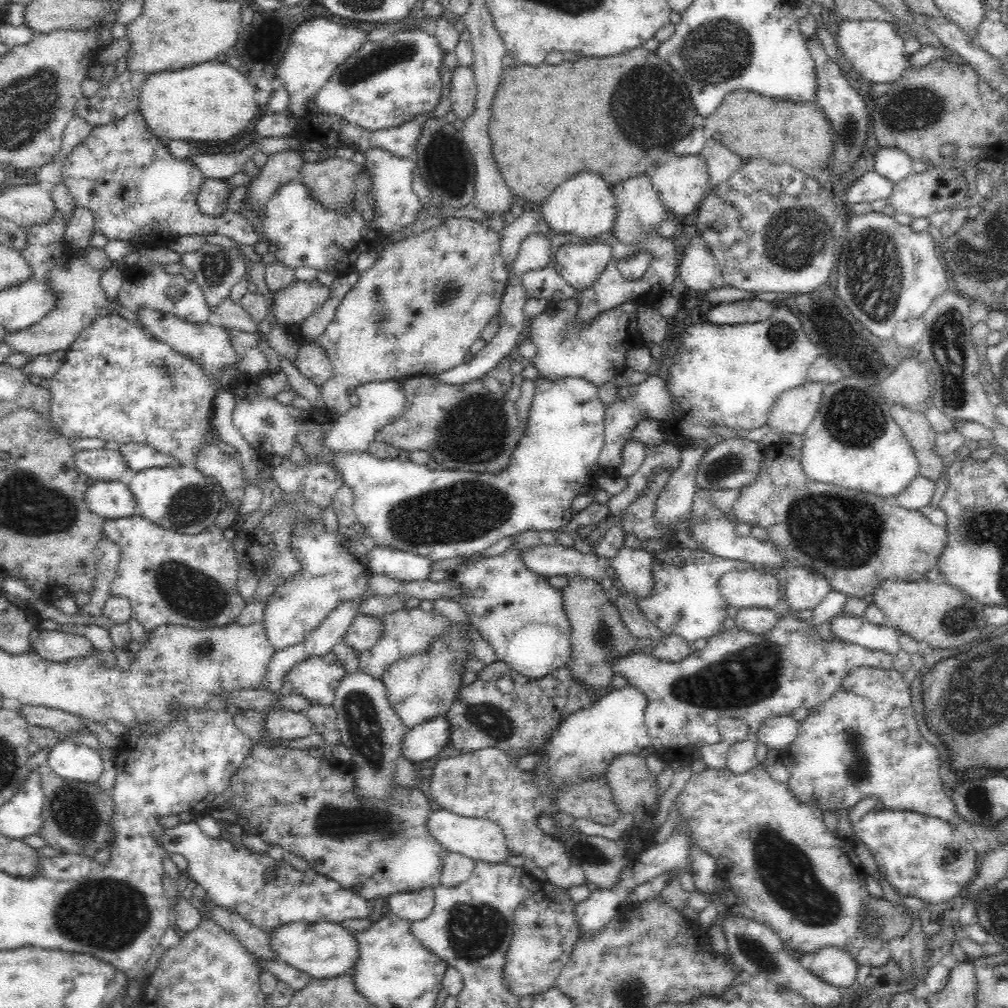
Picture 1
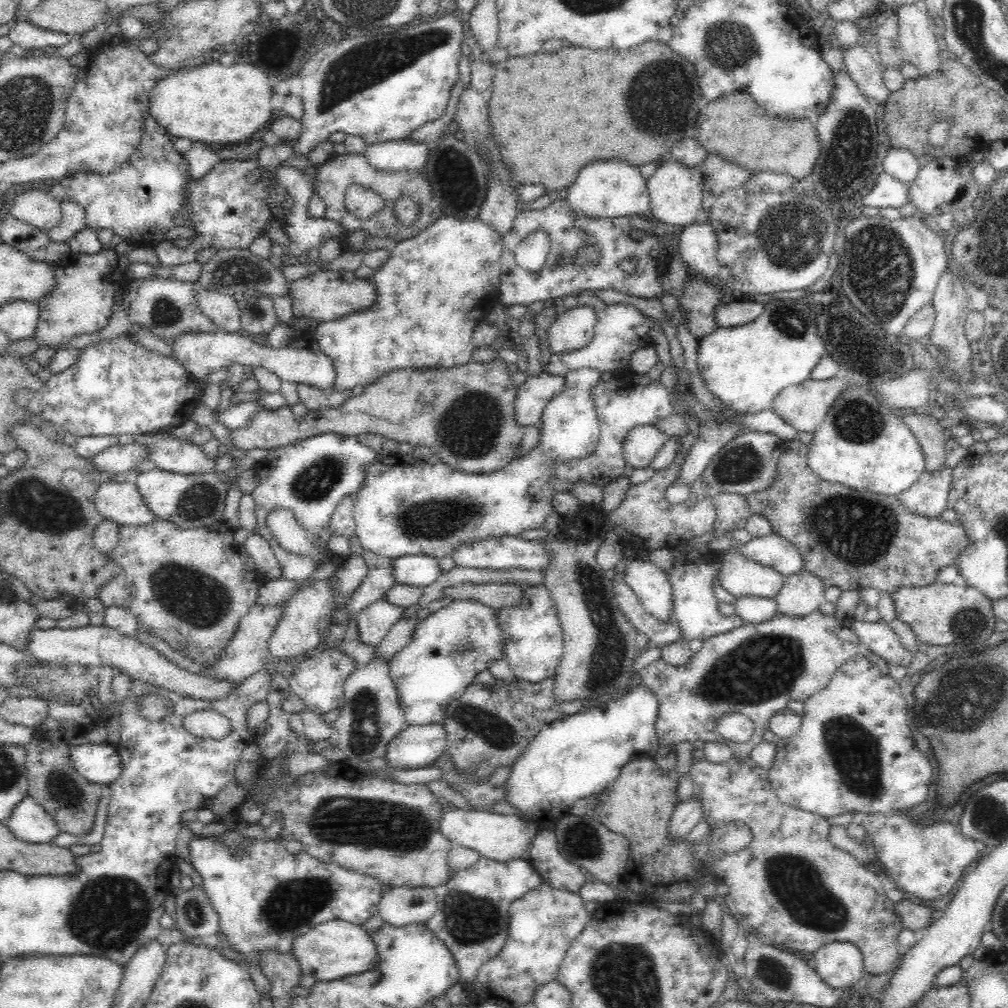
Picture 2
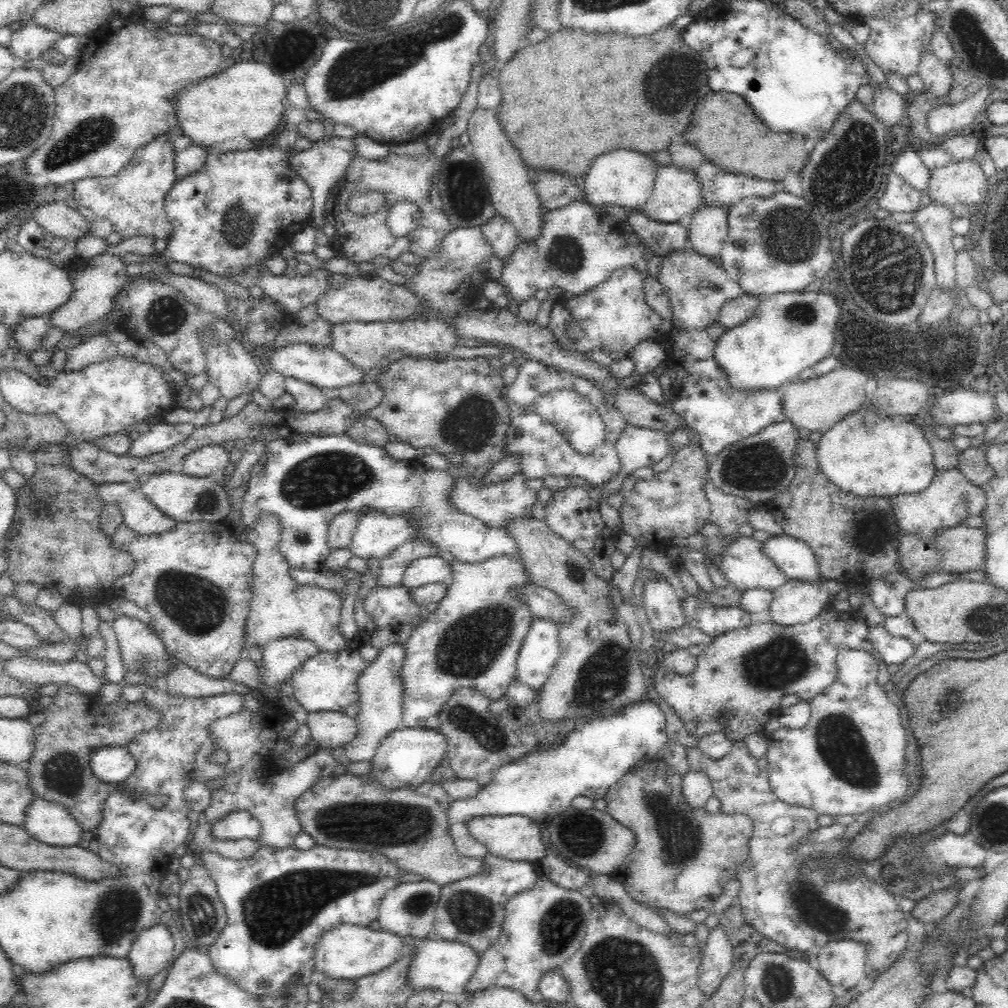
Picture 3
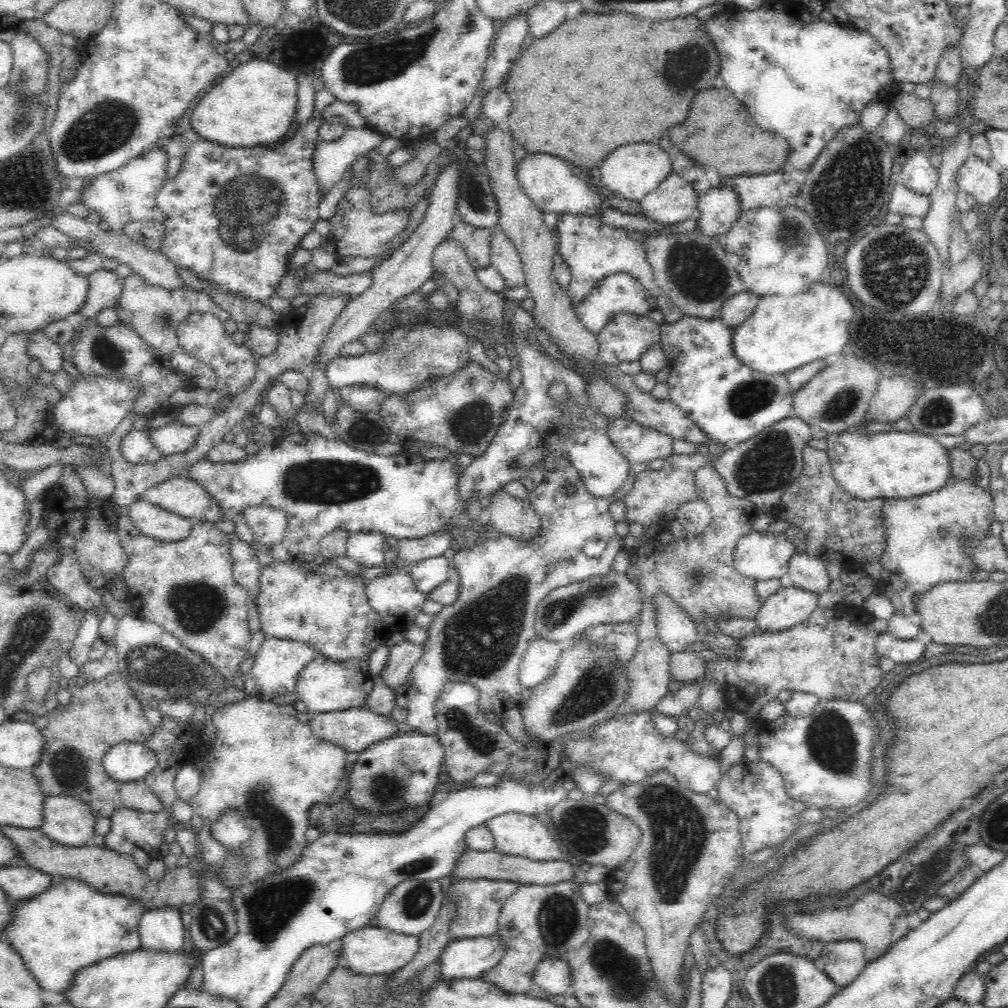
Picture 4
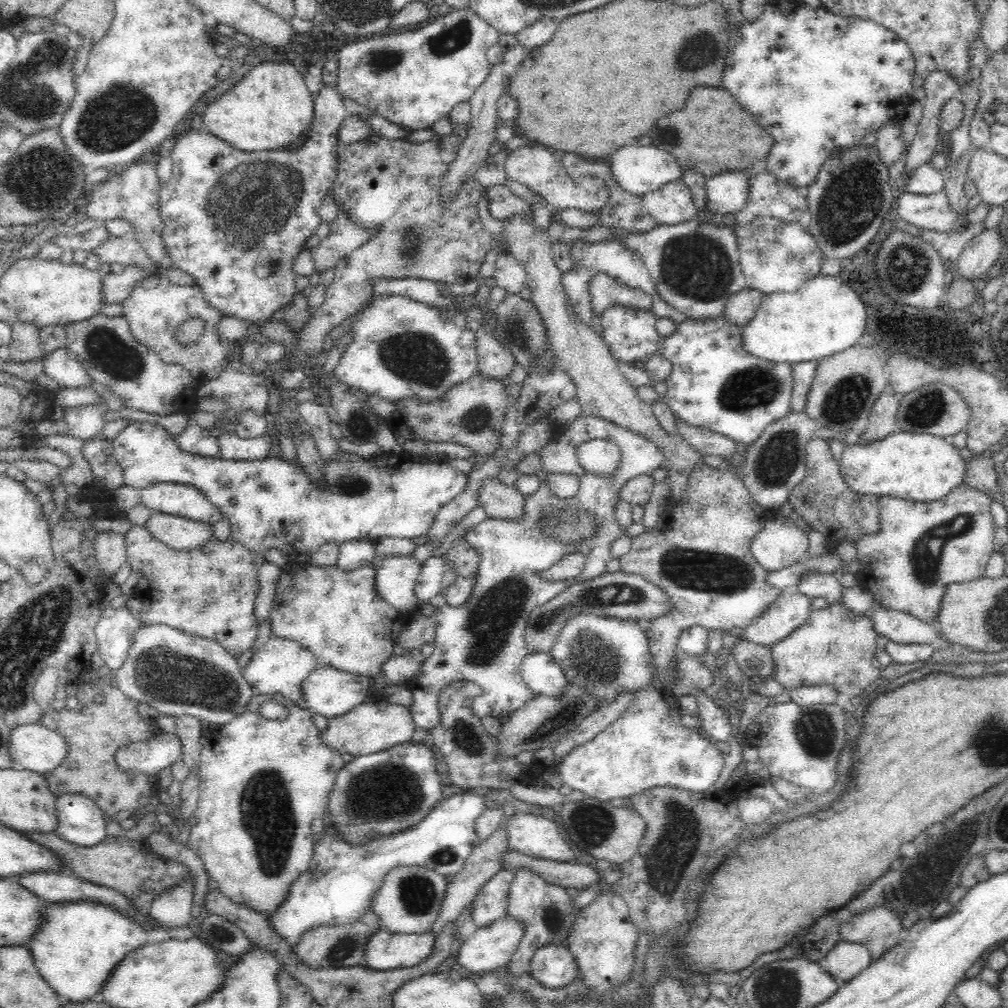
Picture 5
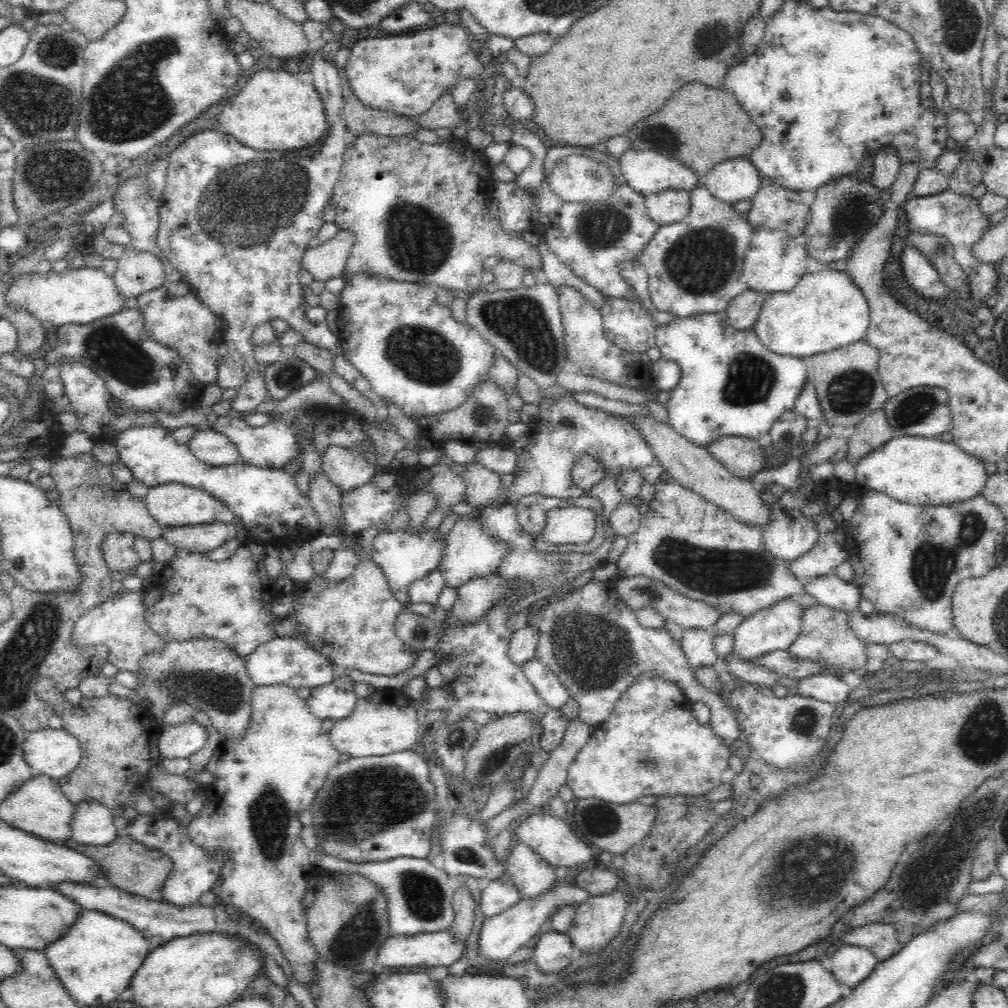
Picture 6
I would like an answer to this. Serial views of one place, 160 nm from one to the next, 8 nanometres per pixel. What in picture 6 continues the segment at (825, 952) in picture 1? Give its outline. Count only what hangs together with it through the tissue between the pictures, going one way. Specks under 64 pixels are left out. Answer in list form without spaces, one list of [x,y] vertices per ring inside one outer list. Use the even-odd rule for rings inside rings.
[[[846,944],[840,946],[832,956],[831,973],[838,982],[854,988],[874,970],[878,962],[879,960],[867,948]]]

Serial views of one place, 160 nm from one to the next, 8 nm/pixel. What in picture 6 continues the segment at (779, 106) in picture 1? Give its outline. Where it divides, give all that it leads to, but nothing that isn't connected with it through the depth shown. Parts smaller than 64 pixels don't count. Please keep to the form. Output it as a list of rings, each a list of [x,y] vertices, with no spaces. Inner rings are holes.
[[[700,82],[682,86],[662,106],[660,112],[644,118],[628,132],[632,148],[656,150],[660,154],[676,158],[701,177],[728,158],[750,154],[760,144],[762,137],[762,131],[740,108],[732,92],[714,90]]]

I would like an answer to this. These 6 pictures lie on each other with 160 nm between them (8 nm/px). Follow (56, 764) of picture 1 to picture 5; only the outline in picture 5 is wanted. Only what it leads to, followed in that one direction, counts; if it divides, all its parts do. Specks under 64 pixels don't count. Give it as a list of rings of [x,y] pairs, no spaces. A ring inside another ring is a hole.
[[[158,731],[148,740],[122,744],[114,752],[114,765],[122,773],[144,773],[149,777],[180,760],[180,756],[178,735]]]

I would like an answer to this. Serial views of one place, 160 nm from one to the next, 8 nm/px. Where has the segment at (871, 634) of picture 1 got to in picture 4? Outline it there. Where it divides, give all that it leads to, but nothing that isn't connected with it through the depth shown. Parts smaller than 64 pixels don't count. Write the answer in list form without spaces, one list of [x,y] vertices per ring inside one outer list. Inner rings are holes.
[[[888,631],[877,634],[875,647],[881,657],[893,660],[897,666],[918,660],[925,650],[925,646],[918,639],[896,638]]]

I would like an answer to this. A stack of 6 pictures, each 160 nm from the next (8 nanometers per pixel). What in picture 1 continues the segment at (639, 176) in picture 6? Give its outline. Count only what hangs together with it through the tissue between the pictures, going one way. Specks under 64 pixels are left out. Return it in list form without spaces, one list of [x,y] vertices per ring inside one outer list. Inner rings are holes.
[[[582,172],[576,178],[562,182],[553,194],[541,202],[540,217],[544,219],[544,225],[556,233],[570,233],[584,239],[604,234],[611,230],[614,221],[615,198],[611,188],[612,185],[600,174]]]

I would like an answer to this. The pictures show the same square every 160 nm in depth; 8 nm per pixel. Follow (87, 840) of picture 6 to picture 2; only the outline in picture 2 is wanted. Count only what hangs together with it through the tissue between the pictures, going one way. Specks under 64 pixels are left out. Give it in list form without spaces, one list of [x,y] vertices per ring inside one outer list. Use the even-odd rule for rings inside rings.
[[[29,794],[16,805],[10,817],[2,823],[18,840],[34,844],[48,843],[59,833],[52,816]]]

